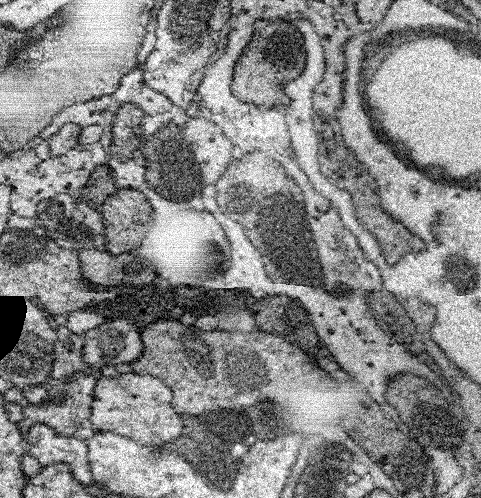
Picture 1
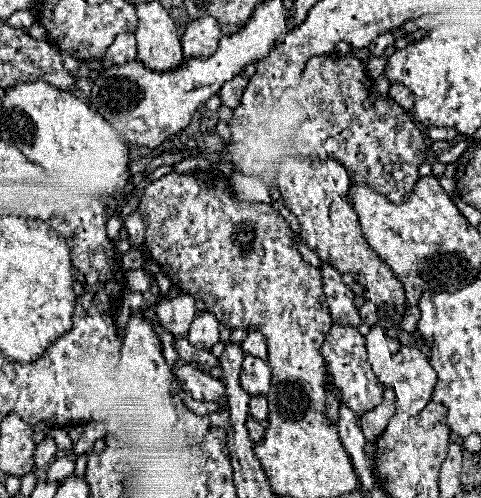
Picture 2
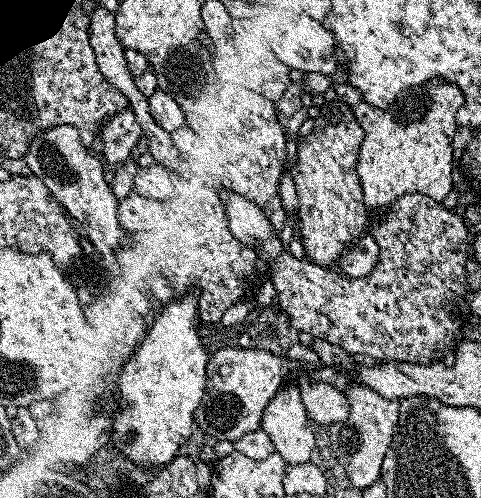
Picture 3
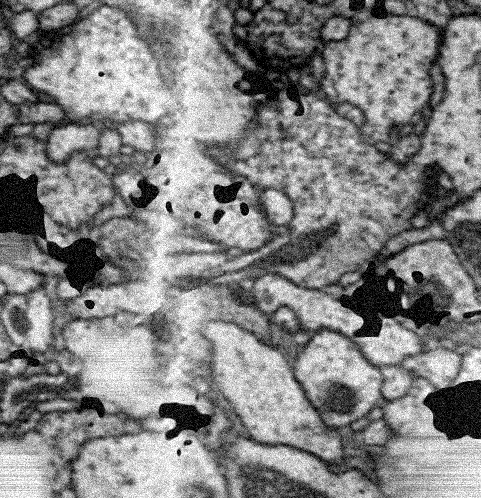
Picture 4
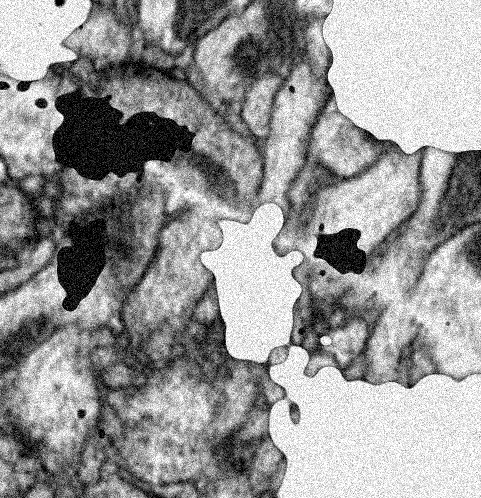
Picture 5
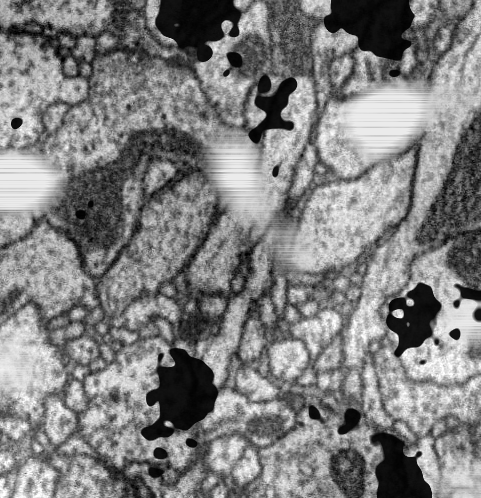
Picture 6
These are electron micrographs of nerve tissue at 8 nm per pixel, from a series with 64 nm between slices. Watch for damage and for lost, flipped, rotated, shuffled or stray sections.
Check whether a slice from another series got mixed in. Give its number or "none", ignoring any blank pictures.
1

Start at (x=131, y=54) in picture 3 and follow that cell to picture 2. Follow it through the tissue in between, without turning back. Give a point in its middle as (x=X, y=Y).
(x=256, y=431)

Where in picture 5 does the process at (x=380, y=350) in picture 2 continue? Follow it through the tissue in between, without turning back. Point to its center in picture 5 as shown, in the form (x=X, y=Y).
(x=117, y=399)

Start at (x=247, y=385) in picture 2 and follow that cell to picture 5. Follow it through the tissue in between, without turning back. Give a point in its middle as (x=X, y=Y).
(x=267, y=454)

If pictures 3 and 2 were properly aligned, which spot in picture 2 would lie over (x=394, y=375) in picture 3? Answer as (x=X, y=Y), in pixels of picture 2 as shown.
(x=276, y=25)

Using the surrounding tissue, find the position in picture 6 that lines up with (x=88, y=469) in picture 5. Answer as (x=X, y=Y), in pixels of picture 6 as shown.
(x=52, y=442)

